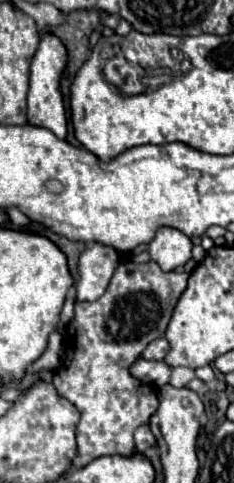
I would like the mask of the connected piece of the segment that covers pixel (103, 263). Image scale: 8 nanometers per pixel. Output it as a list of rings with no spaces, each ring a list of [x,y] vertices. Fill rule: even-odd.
[[[93,243],[79,257],[79,281],[75,283],[77,301],[97,301],[119,265],[119,255],[113,247],[105,247],[101,243]]]

